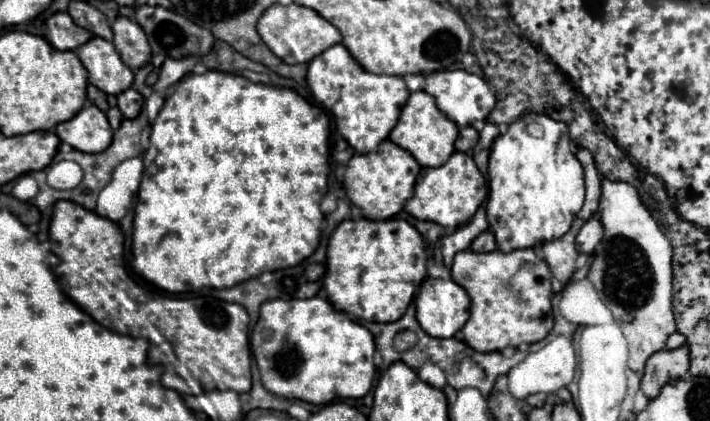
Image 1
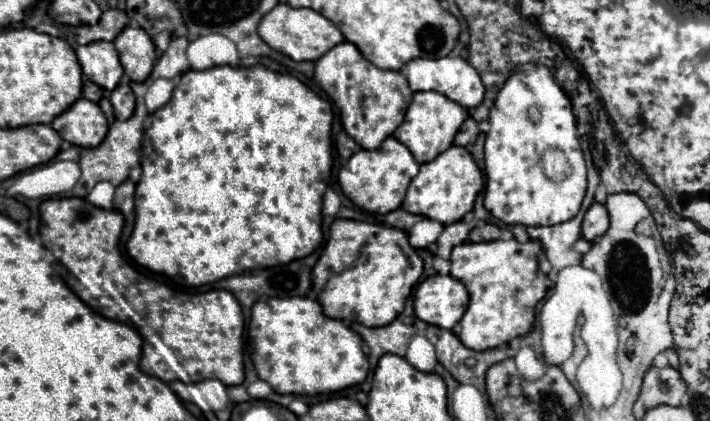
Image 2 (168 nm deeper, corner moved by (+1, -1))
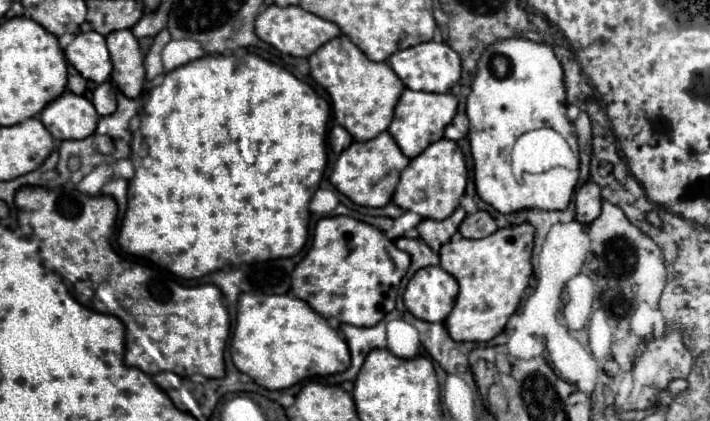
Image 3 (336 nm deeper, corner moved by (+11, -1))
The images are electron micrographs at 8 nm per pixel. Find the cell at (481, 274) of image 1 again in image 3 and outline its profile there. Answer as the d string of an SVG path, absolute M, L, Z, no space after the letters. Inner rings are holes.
M530 224L502 228L502 230L496 230L492 236L486 236L480 240L454 238L440 248L440 268L444 268L448 274L452 274L460 286L456 304L444 322L452 340L456 340L456 342L488 342L504 330L510 316L518 310L524 290L530 282L532 248L534 248L534 228Z

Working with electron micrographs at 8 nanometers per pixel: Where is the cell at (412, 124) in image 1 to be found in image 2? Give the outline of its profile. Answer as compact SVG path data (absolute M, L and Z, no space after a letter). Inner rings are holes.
M416 92L412 104L406 110L404 122L398 126L394 136L410 148L418 164L426 164L452 146L454 136L466 118L468 118L466 108L454 104L454 100L442 96L440 92Z

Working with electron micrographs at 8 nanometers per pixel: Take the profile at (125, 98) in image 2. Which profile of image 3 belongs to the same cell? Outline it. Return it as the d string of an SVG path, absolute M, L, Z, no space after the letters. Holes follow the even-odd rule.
M104 82L96 88L92 104L100 116L110 116L112 112L116 112L118 104L116 104L116 90L114 90L112 82Z

